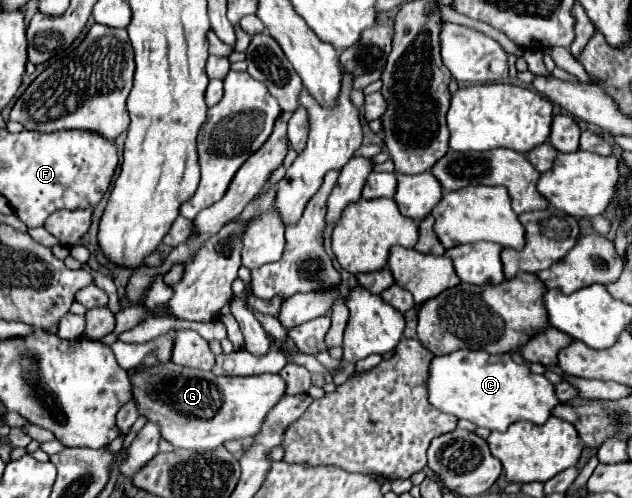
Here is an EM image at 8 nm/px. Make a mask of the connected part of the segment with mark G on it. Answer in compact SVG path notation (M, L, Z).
M166 362L162 366L156 368L144 368L138 374L132 376L132 398L138 404L140 414L144 414L148 418L148 422L156 422L160 424L162 430L162 438L166 438L174 448L186 448L186 450L214 450L220 444L224 444L226 440L250 440L252 436L256 436L256 432L262 428L262 422L266 420L270 408L274 408L274 404L278 402L278 398L282 398L286 394L286 382L278 376L278 374L258 374L258 376L214 376L212 372L202 372L202 370L194 370L194 368L184 368L184 366L176 366L174 362Z

